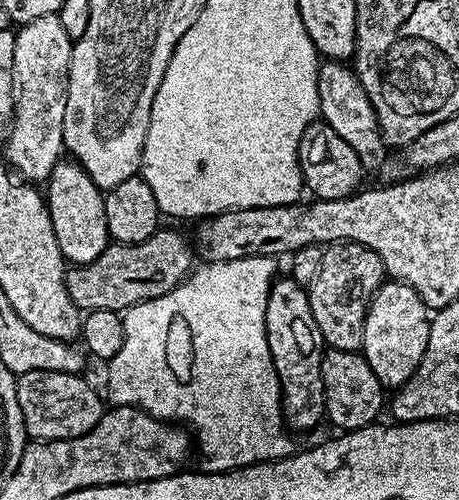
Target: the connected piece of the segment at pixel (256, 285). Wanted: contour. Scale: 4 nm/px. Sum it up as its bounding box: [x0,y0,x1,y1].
[106,256,296,472]

